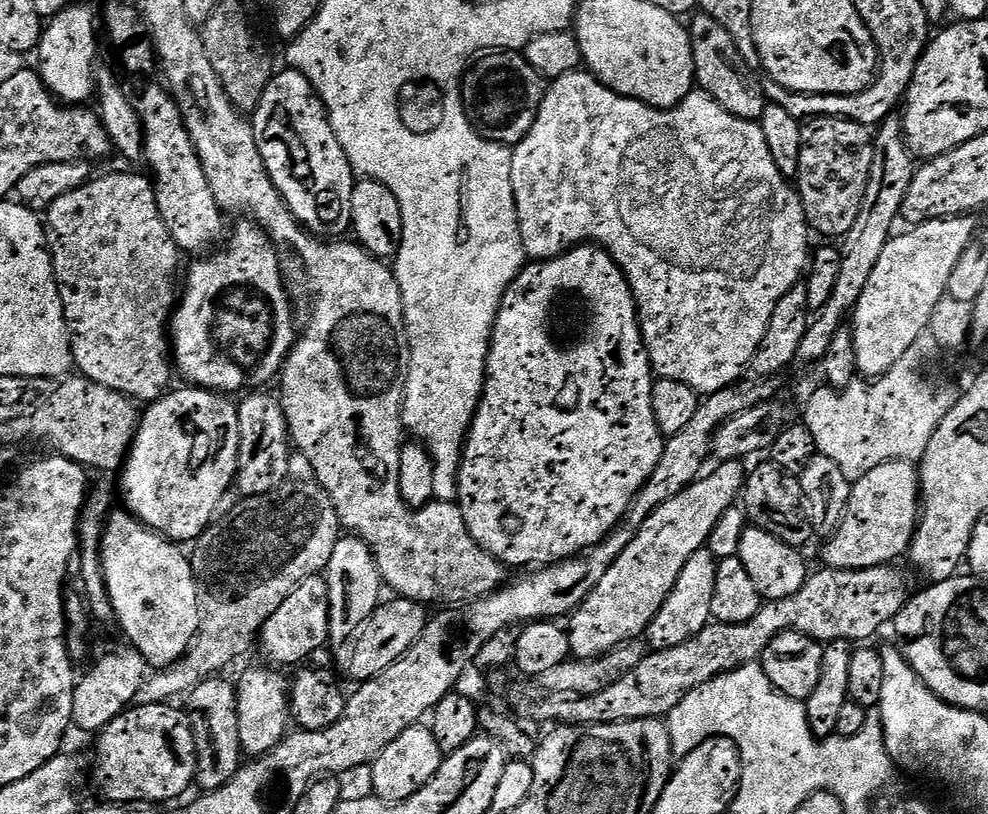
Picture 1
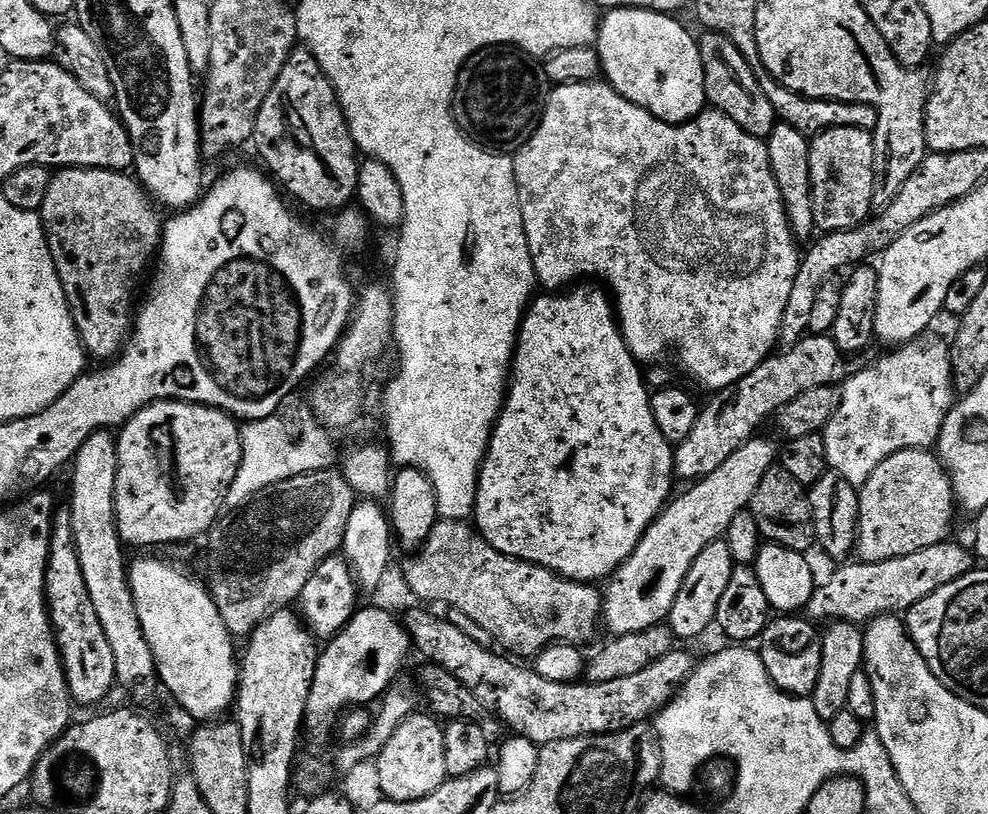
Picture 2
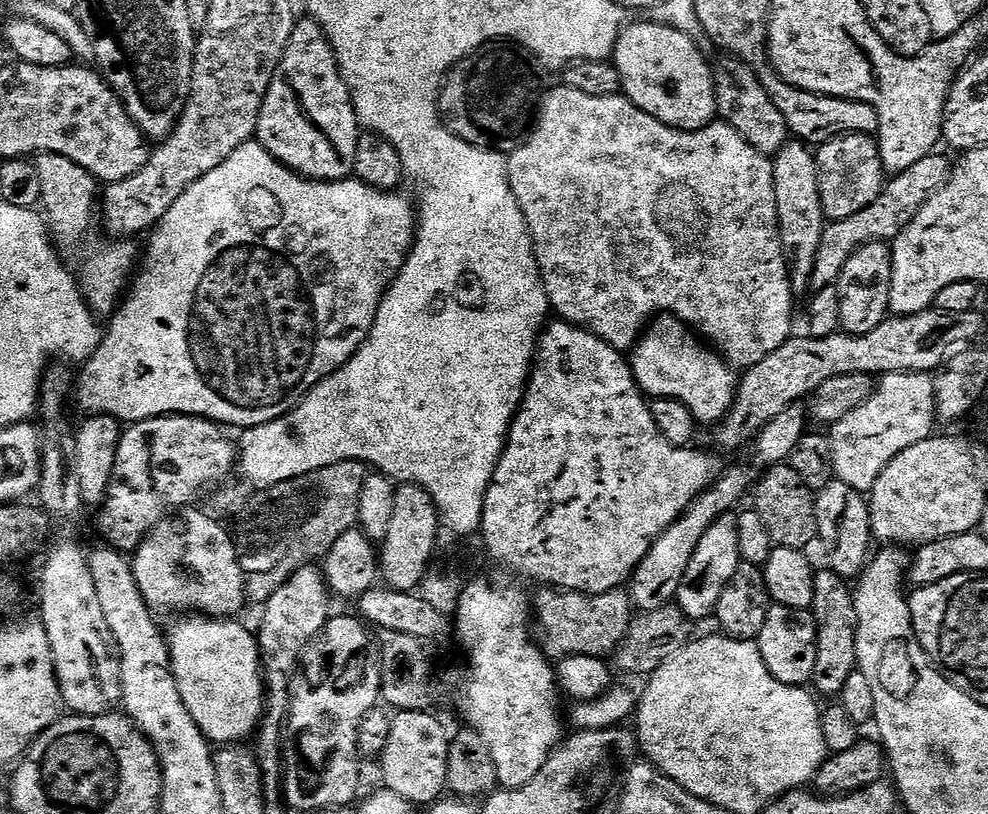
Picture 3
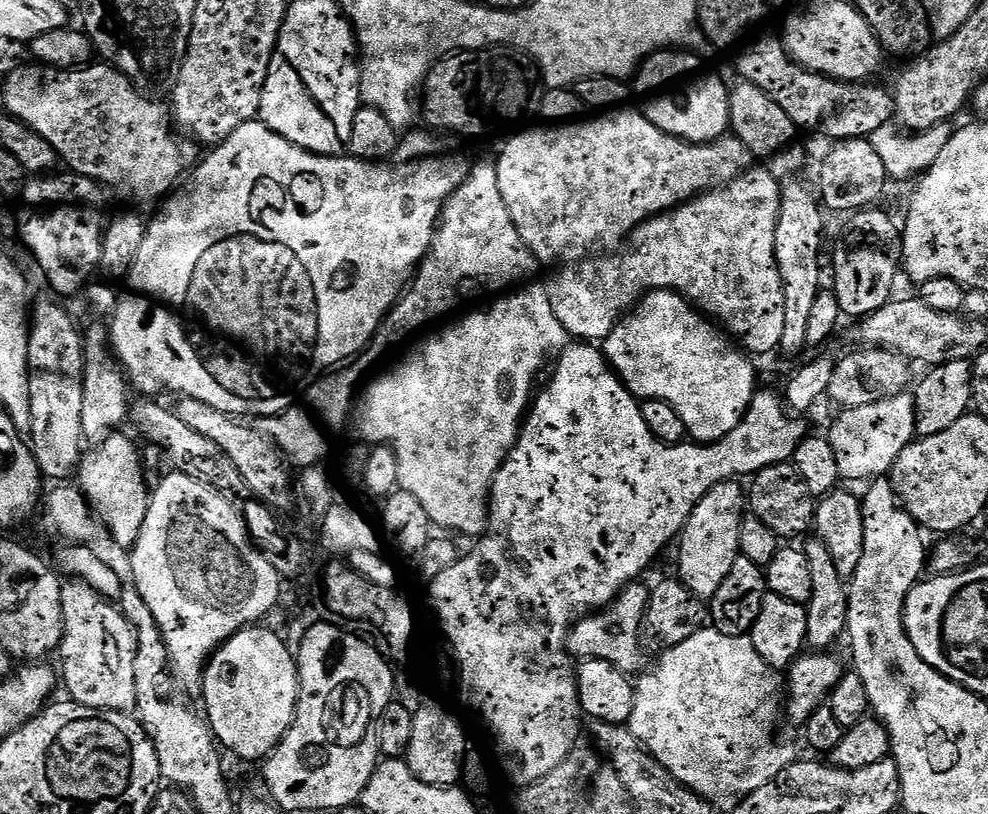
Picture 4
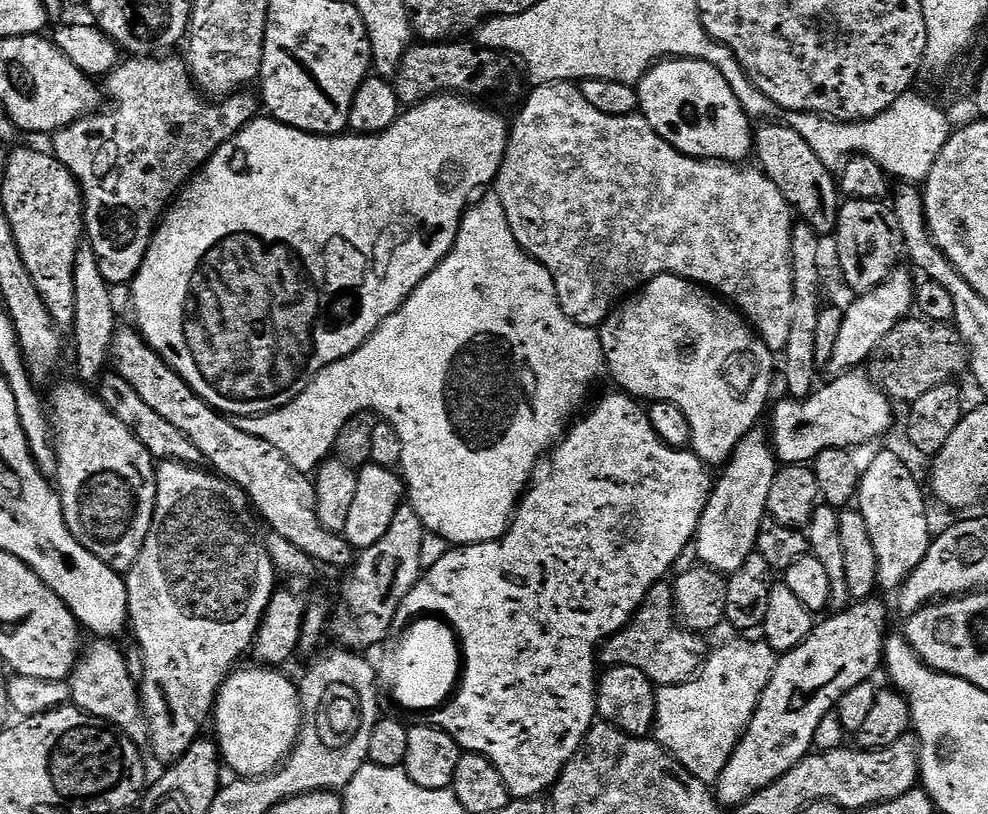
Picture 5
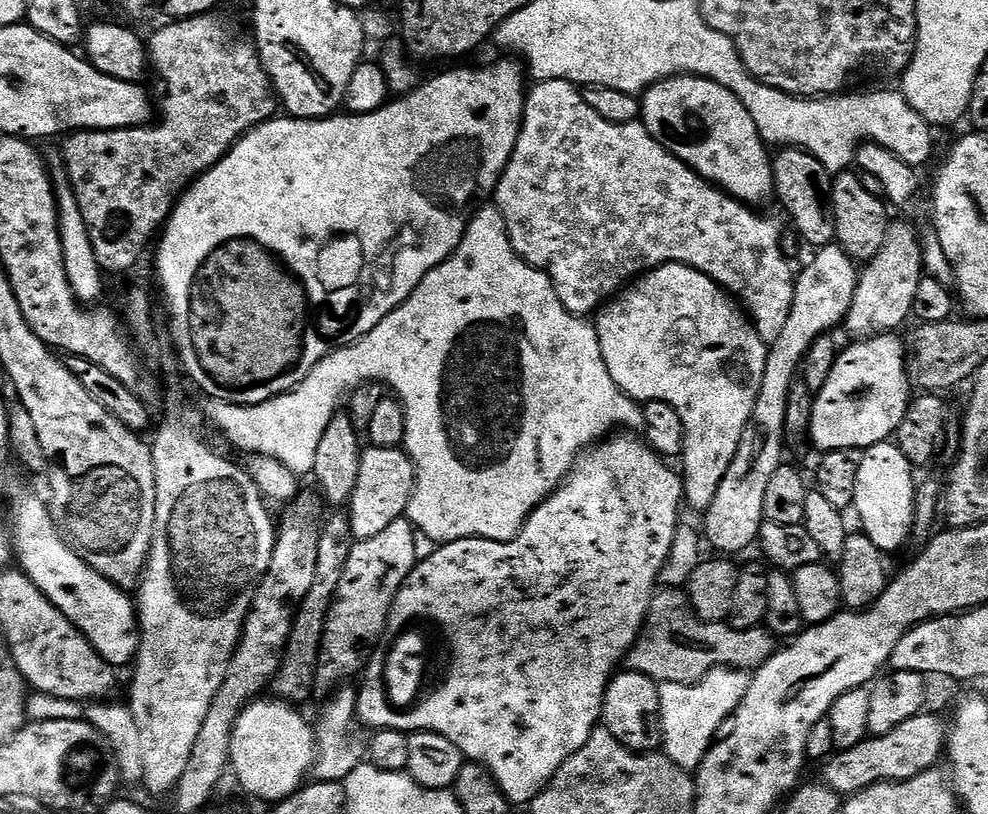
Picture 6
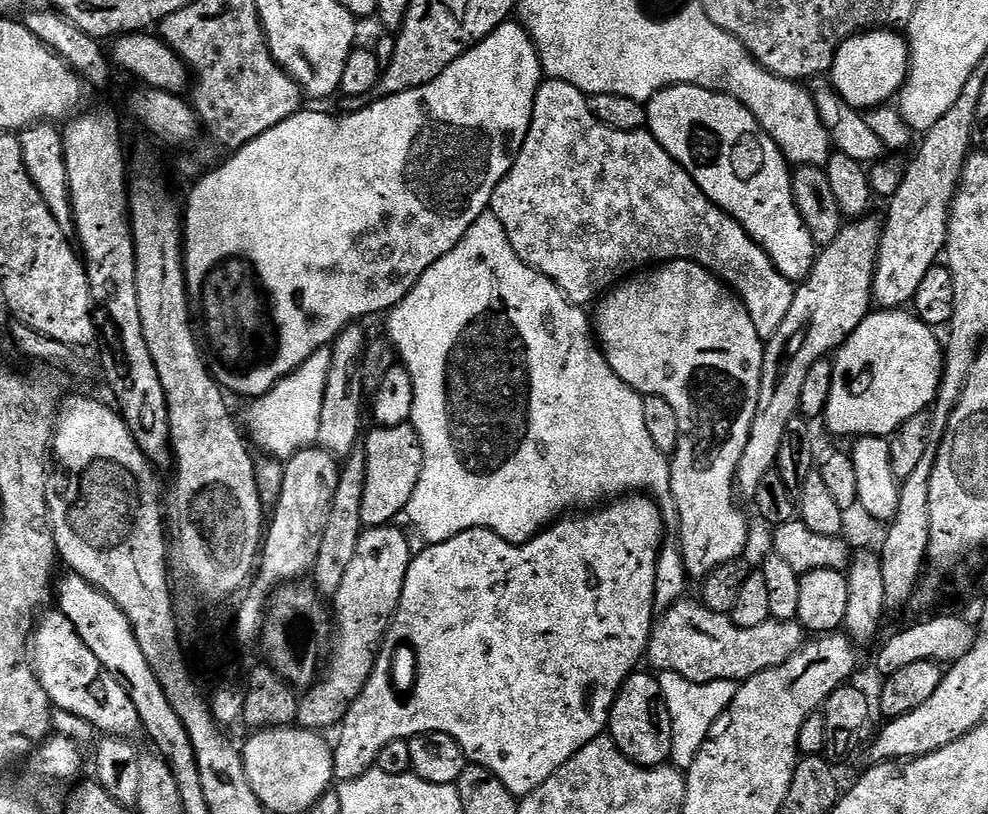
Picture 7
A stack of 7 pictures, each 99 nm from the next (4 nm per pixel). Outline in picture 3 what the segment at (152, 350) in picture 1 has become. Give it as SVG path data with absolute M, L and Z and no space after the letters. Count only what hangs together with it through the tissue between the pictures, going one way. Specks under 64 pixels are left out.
M41 152L35 157L34 163L40 191L39 207L51 239L65 257L73 256L71 267L74 269L76 285L84 295L88 307L97 317L111 317L121 303L138 264L138 252L136 256L136 248L132 245L135 243L128 238L99 236L92 229L92 219L95 216L97 219L98 216L96 177L62 154Z

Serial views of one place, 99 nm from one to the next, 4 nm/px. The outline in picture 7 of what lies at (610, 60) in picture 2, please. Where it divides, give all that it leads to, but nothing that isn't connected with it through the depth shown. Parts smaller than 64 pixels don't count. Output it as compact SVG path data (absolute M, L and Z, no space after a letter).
M676 84L672 88L663 88L654 94L646 104L648 110L647 131L680 165L694 178L694 182L728 216L733 216L744 227L746 234L774 262L774 266L788 280L799 282L810 274L818 255L818 245L810 234L798 206L794 202L792 172L788 159L782 150L762 130L762 126L742 106L724 92L711 92L693 84Z

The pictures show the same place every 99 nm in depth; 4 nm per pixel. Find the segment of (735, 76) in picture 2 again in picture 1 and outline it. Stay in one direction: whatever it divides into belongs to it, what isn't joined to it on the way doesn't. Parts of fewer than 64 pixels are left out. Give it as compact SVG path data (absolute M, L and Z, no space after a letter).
M703 14L693 15L692 18L692 24L687 25L687 30L692 43L692 65L696 71L696 84L713 96L718 106L730 110L730 114L743 120L759 122L770 101L764 95L764 85L757 69L751 68L746 58L742 58L738 46L734 46L734 38L730 38L729 32L719 22L714 22L714 18Z

